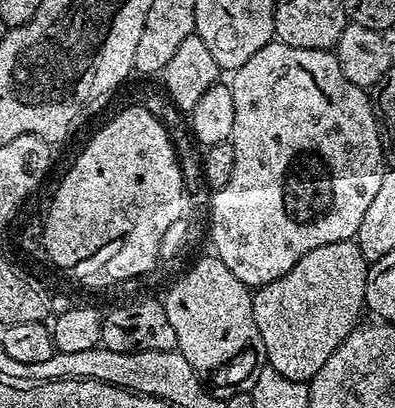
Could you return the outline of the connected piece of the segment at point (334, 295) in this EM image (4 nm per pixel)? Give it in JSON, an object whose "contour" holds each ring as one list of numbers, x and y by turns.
{"contour":[[354,240,329,242,329,246,317,246,317,250,309,250,305,258,293,266,281,278,254,289,251,301,253,302,253,322,257,322,257,330,261,334,263,354,266,363,277,374,285,374,290,380,309,382,329,362,329,354,345,342,345,338,360,323,365,312,365,282,369,262,361,254]]}

